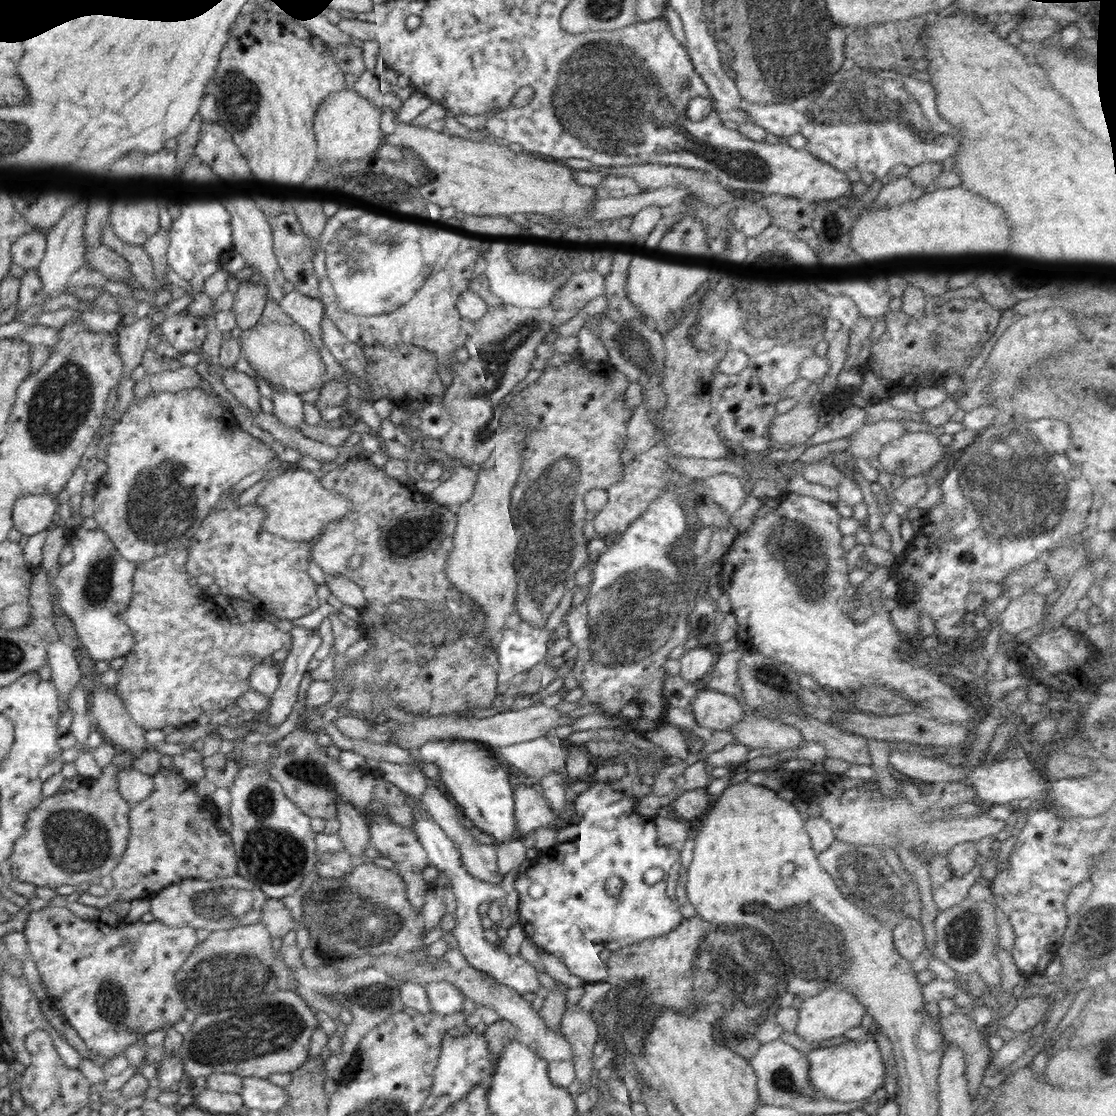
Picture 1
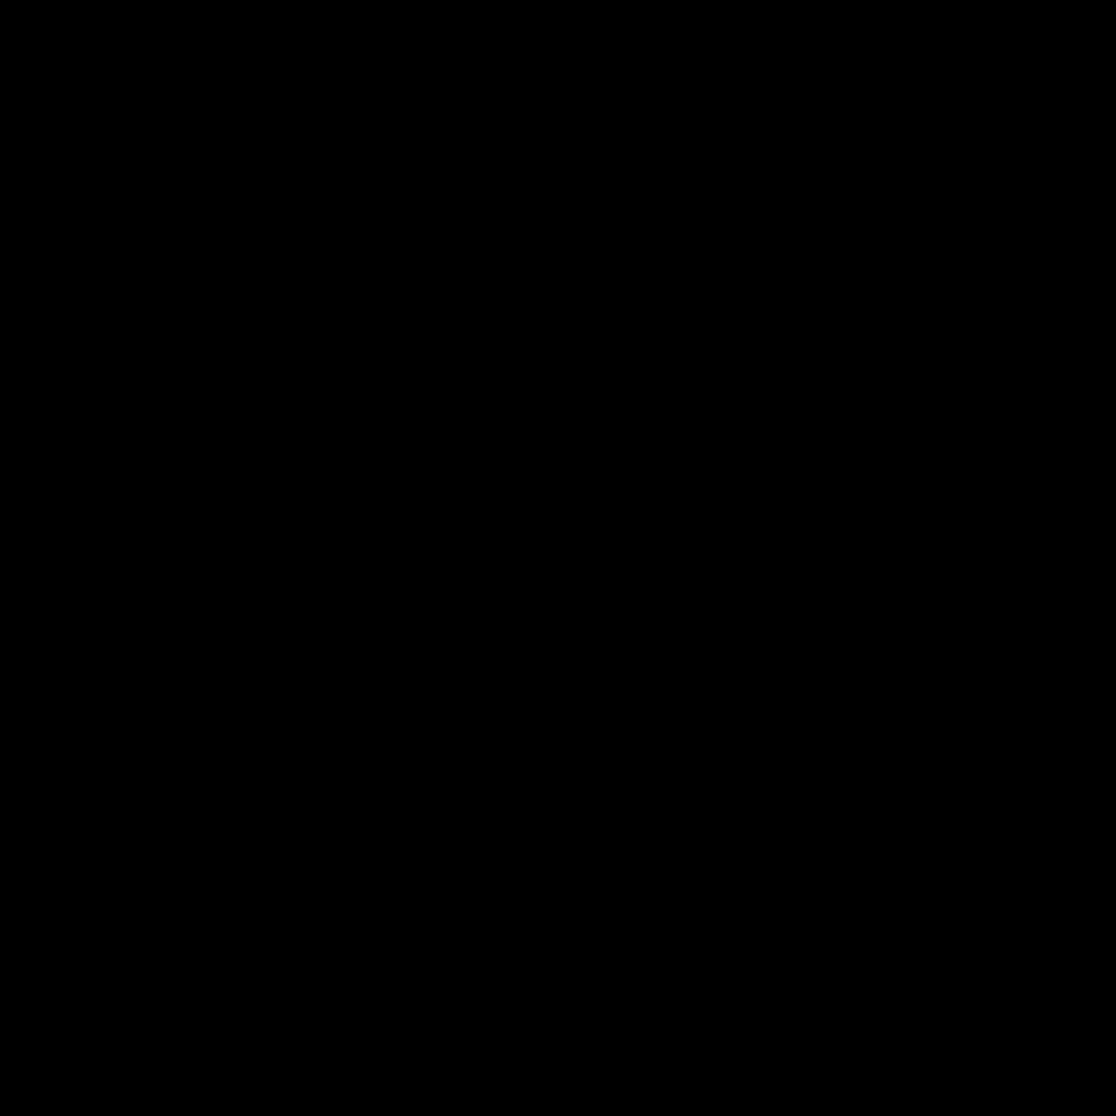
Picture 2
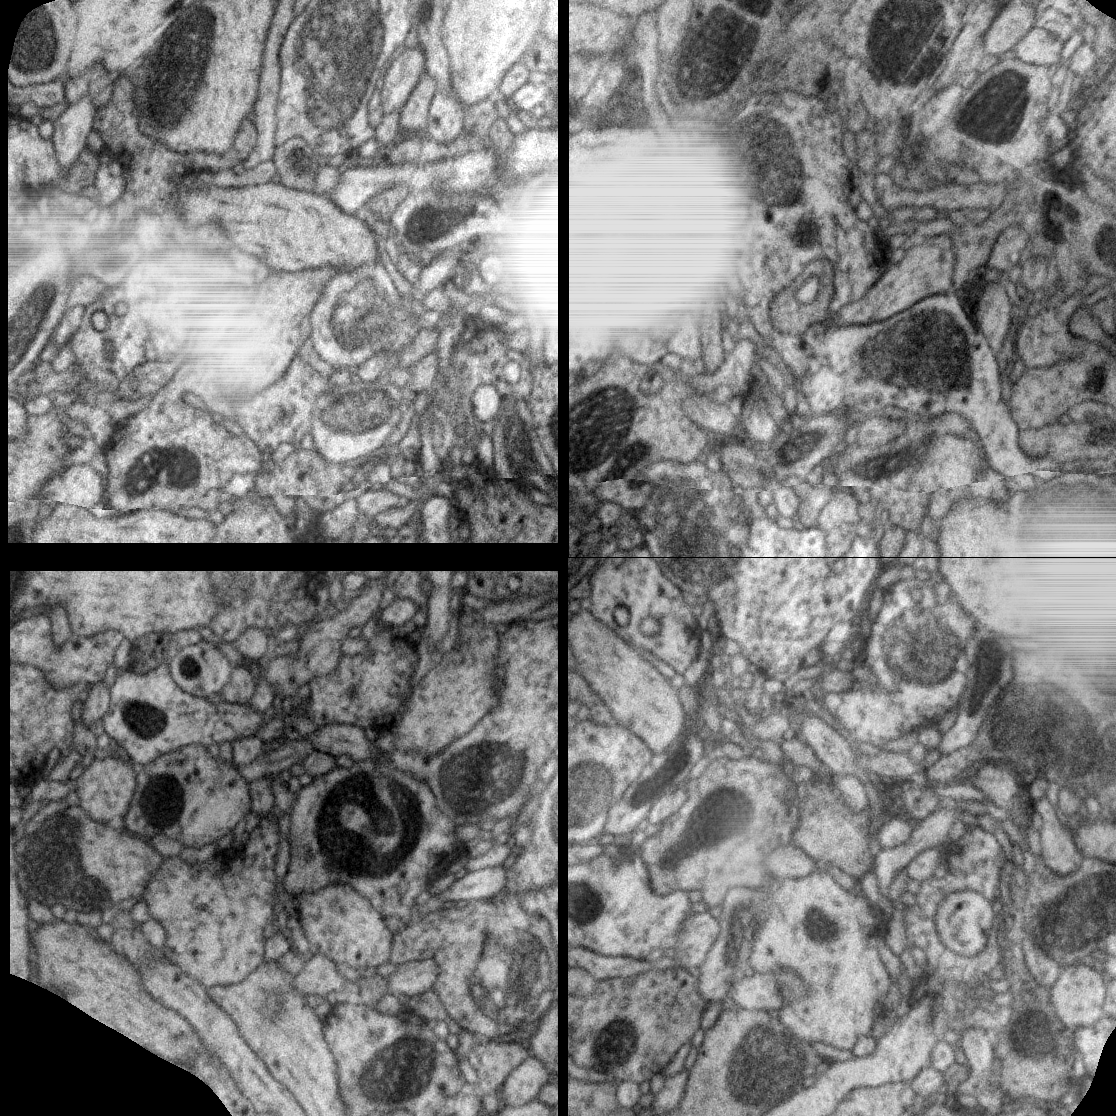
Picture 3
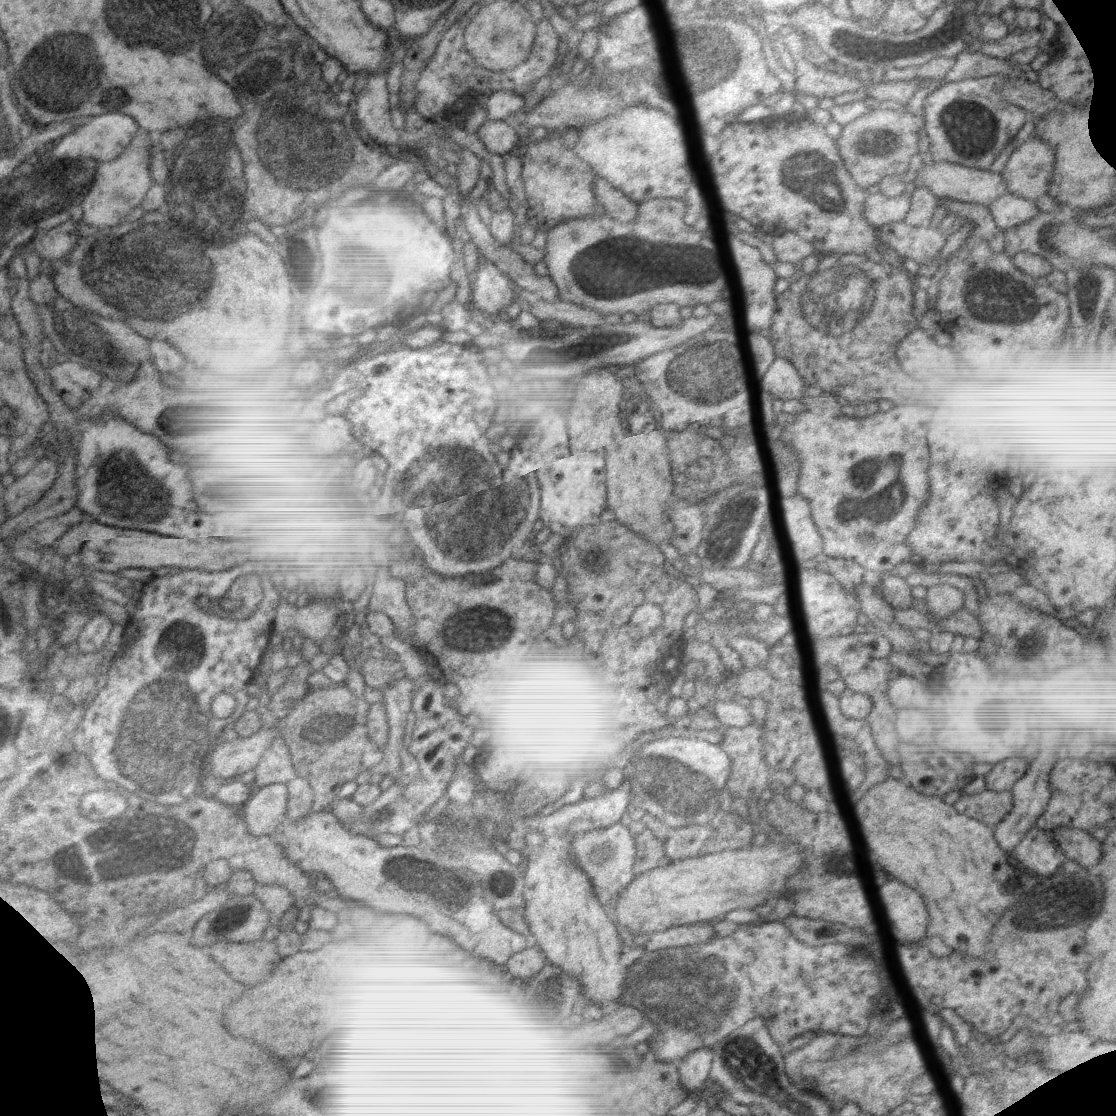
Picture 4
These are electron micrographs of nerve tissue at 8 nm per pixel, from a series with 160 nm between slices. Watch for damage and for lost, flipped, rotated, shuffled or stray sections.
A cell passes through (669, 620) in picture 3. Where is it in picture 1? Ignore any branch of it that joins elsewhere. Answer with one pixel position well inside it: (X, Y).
(521, 647)

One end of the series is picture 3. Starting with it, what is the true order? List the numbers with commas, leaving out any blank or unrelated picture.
3, 4, 1

